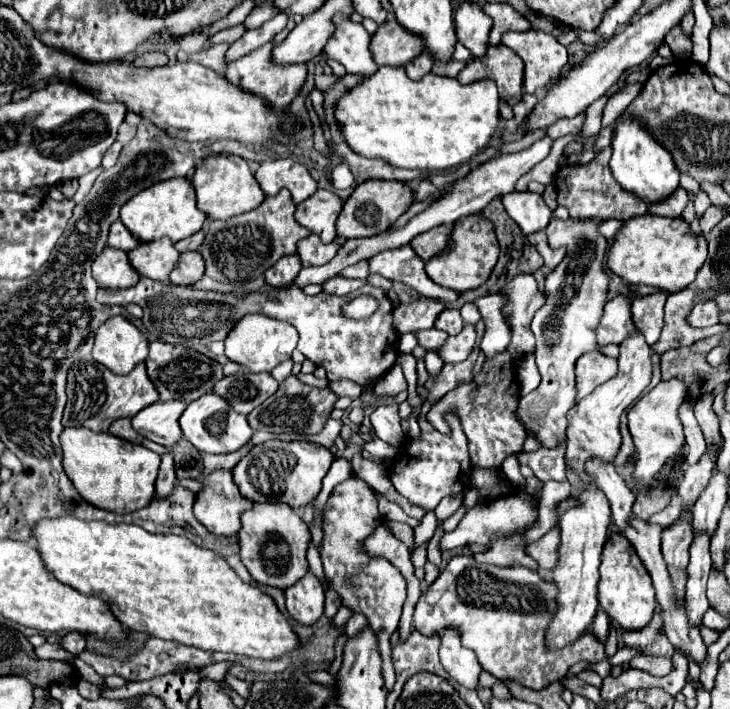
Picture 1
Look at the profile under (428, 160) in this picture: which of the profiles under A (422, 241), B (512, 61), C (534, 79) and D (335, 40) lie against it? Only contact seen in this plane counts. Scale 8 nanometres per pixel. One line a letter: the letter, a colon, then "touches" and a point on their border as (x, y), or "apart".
A: apart
B: touches (482, 79)
C: apart
D: touches (371, 73)

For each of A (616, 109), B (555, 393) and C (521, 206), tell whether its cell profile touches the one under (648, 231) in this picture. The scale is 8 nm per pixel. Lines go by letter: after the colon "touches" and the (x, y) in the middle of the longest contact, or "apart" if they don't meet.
A: apart
B: touches (607, 258)
C: apart

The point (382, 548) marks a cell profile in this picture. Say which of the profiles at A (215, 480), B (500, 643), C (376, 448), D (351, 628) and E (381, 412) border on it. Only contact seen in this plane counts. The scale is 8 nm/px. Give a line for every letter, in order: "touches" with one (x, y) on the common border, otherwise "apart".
A: apart
B: touches (414, 608)
C: apart
D: apart
E: apart

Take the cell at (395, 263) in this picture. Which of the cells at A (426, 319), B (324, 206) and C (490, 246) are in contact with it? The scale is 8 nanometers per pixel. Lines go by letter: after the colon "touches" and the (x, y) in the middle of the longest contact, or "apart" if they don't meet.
A: touches (434, 299)
B: apart
C: touches (437, 283)

